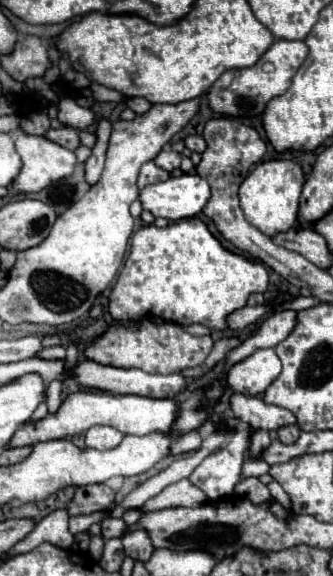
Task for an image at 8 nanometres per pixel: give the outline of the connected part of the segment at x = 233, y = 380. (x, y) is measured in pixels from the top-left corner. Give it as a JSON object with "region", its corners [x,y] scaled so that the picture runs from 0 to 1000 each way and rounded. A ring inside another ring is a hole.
{"region":[[[817,604],[769,608],[757,618],[709,628],[679,646],[679,667],[721,684],[775,688],[787,684],[835,653],[847,632]]]}

